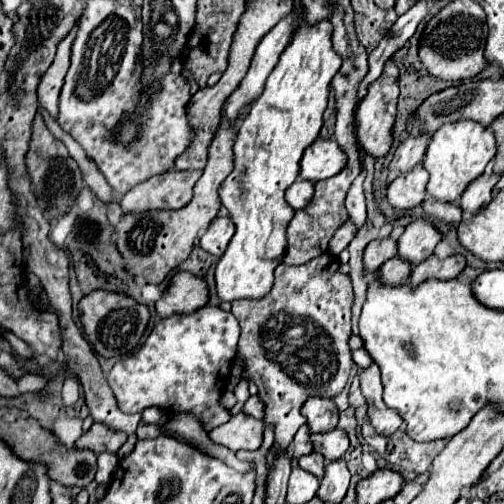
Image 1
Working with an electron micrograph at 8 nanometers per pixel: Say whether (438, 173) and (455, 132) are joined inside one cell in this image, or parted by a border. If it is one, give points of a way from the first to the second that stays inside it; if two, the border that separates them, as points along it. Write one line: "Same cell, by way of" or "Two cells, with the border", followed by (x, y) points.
Same cell, by way of (446, 153)

